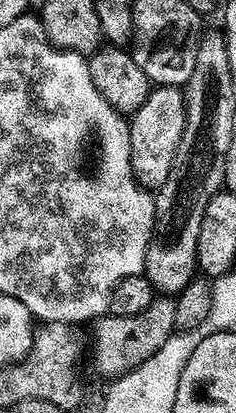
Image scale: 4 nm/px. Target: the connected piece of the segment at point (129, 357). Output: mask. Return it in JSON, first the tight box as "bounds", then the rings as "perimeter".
{"bounds":[91,296,176,380],"perimeter":[[[159,296],[149,304],[149,308],[145,308],[145,312],[137,312],[137,316],[108,313],[98,319],[94,326],[95,331],[91,334],[91,358],[95,361],[95,370],[106,380],[114,380],[149,360],[149,356],[153,356],[153,352],[157,352],[157,348],[161,348],[161,344],[165,344],[165,340],[176,333],[175,303],[170,297]]]}

